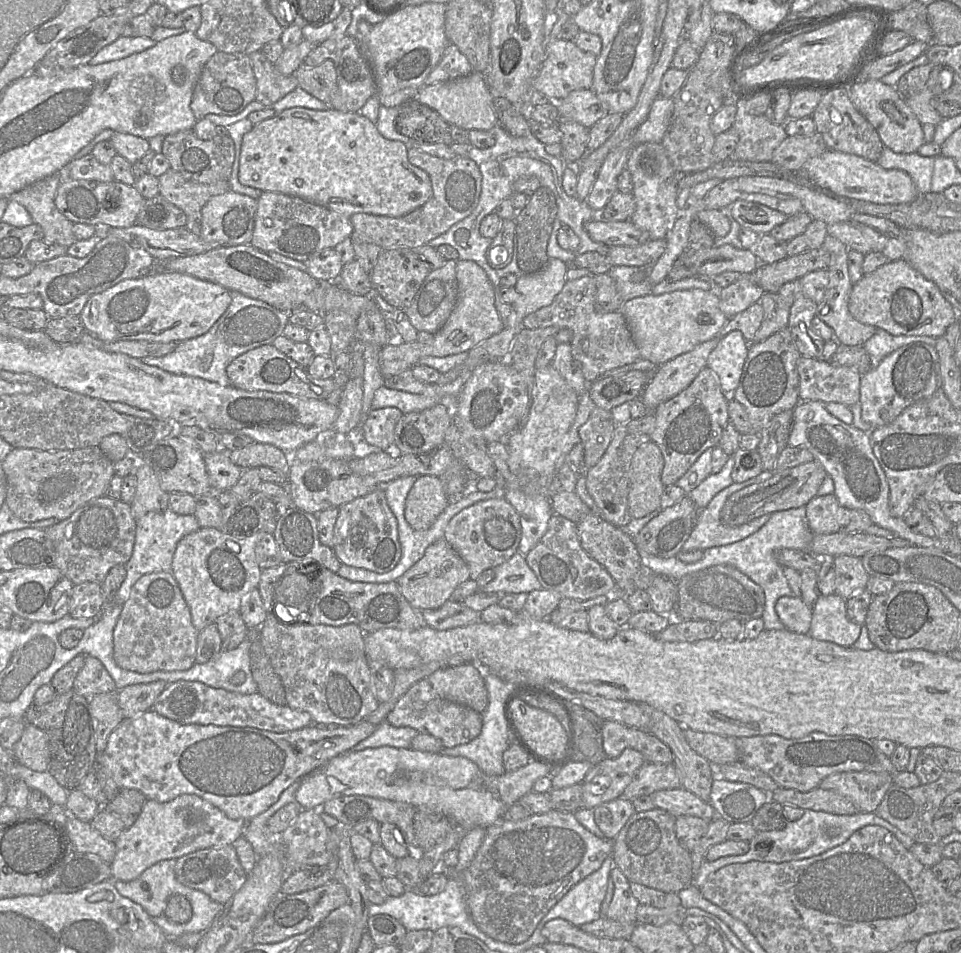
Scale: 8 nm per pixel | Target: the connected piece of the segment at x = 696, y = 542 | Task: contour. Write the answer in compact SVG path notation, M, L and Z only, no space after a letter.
M775 470L763 471L756 477L742 483L733 483L717 493L705 508L699 510L696 524L681 550L687 553L725 546L741 541L757 532L770 520L772 514L765 514L741 526L730 527L721 522L720 513L725 502L733 493L747 486L762 483L776 473Z

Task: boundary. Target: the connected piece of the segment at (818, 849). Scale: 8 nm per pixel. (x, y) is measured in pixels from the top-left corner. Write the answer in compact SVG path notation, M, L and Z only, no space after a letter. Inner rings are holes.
M805 810L800 819L796 821L788 821L782 829L757 832L749 841L749 850L747 853L743 855L724 856L712 862L705 860L699 871L696 873L693 884L698 887L702 886L709 875L729 864L744 863L752 860L780 863L819 855L835 846L843 844L856 830L867 825L879 825L886 828L892 832L907 849L910 849L915 843L910 836L903 833L899 828L879 817L874 812L858 812L852 815L837 815L824 811ZM832 827L840 829L839 834L834 837L829 836L827 833L828 829ZM759 844L764 844L762 847L768 846L768 853L766 855L760 855Z

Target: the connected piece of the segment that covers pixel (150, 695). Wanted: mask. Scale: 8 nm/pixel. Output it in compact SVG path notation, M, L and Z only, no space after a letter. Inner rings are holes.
M164 681L126 686L119 691L118 703L124 718L151 710L156 698L168 686Z

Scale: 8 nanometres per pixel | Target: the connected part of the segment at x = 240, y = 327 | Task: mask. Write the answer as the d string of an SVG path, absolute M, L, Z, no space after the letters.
M229 291L231 303L223 315L203 335L178 343L176 348L161 357L144 357L142 362L175 375L203 378L223 387L231 386L226 374L227 366L241 354L272 342L282 335L289 323L289 313L268 303L253 299L237 291Z

